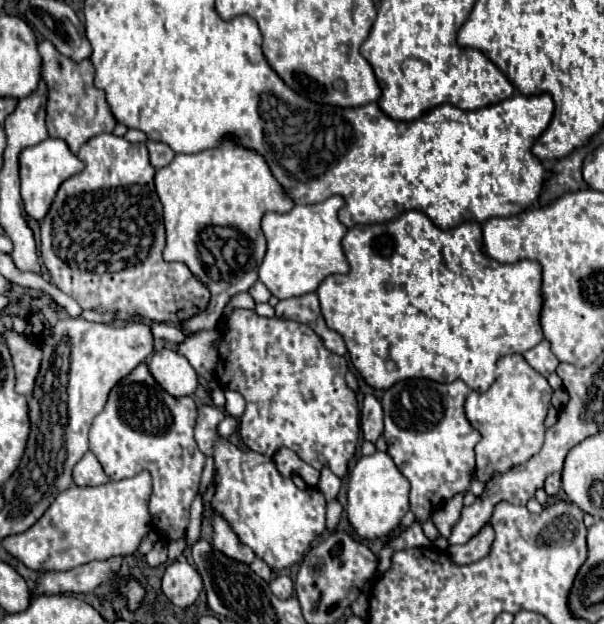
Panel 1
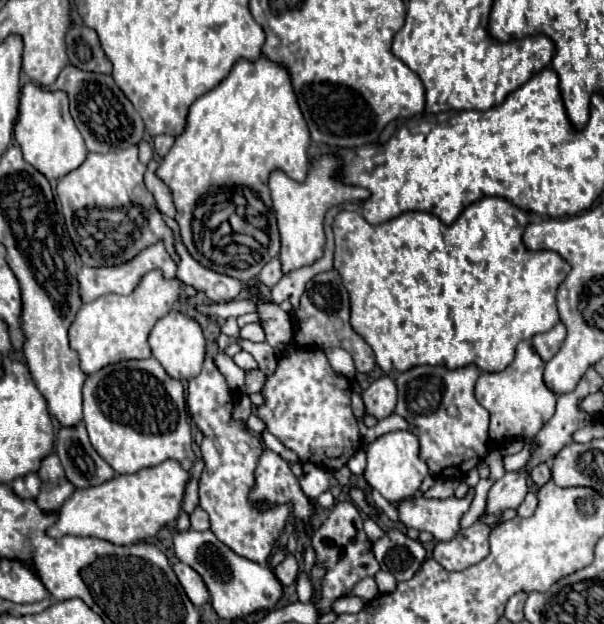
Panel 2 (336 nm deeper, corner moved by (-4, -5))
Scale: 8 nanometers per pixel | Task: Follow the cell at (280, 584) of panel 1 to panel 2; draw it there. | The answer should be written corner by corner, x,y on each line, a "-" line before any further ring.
288,554
288,556
274,568
274,574
276,574
276,578
278,578
284,586
296,582
296,578
298,578
298,562
296,562
296,558
294,558
292,554

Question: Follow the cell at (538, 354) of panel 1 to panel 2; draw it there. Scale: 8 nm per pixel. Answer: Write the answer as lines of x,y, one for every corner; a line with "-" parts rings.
558,322
552,330
536,334
536,336
532,338
532,344
534,344
536,352
540,354
540,358
542,358
544,362
548,362
548,360
560,350
564,338
566,338
566,326
564,326
562,322

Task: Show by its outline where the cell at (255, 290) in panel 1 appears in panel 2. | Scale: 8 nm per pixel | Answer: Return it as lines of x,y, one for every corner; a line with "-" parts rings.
276,256
276,258
272,258
272,260
262,268
262,272
260,272
260,276
258,276
258,282
264,284
264,286
274,286
282,276
284,276
284,272
282,272
282,262
280,262
280,258

